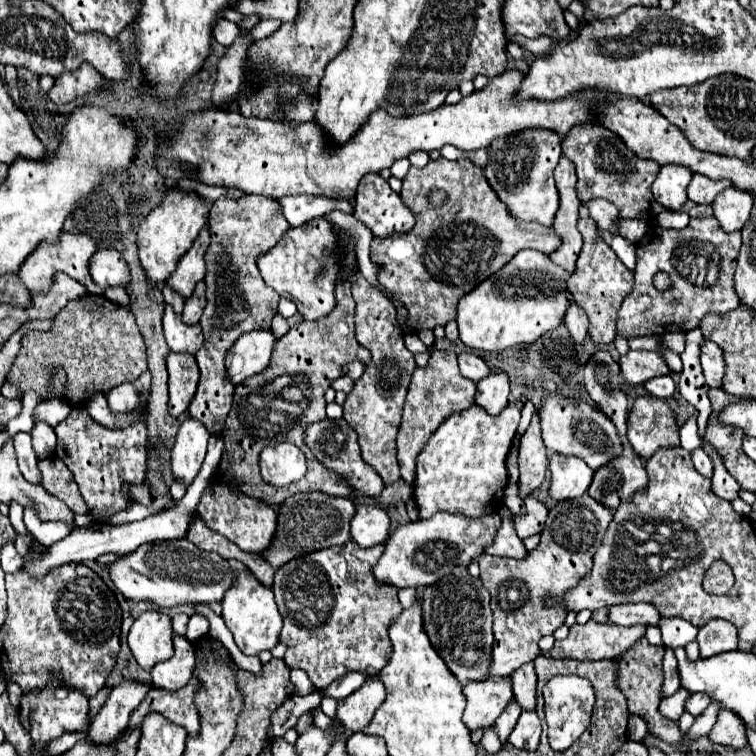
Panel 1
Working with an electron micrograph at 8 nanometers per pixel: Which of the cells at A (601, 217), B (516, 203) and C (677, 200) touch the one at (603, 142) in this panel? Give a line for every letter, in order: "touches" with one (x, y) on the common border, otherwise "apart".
A: touches (609, 201)
B: touches (561, 146)
C: touches (652, 191)

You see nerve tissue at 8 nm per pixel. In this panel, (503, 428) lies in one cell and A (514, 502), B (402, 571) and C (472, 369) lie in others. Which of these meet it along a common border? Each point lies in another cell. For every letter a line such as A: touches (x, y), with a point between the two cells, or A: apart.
A: touches (504, 492)
B: touches (458, 513)
C: apart

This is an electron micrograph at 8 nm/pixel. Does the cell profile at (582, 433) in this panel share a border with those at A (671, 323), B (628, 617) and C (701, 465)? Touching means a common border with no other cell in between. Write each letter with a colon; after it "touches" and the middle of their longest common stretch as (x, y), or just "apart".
A: apart
B: apart
C: apart

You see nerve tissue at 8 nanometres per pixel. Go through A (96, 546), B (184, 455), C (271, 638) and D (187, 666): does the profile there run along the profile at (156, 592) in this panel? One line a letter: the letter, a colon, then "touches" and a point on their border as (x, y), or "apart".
A: touches (154, 543)
B: apart
C: touches (234, 581)
D: apart

